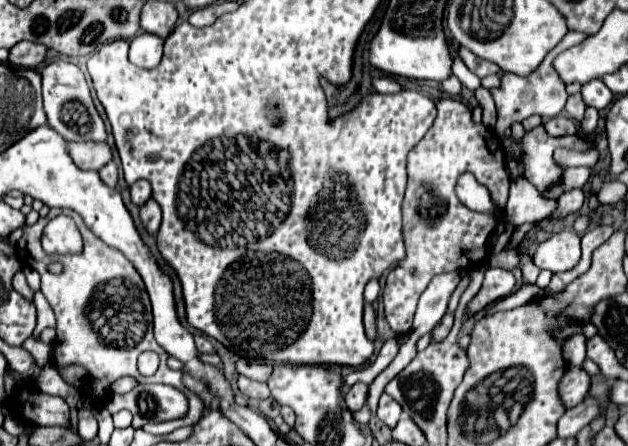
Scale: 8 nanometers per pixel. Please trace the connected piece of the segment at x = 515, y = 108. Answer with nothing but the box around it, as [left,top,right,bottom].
[492,33,586,137]

